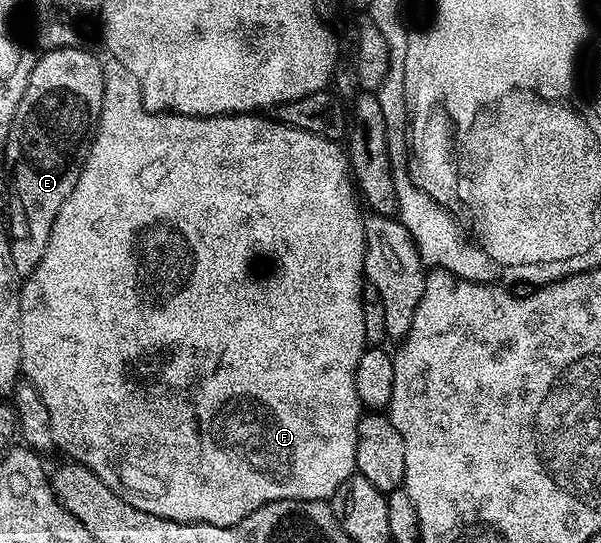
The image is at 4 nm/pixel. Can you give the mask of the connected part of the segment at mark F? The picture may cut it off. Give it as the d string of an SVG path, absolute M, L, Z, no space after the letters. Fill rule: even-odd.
M114 59L103 62L104 66L104 98L100 122L96 124L96 136L92 138L92 146L88 148L88 157L84 161L82 171L78 175L78 183L74 183L74 191L70 191L70 199L62 203L62 211L58 211L58 219L54 219L54 227L50 231L50 239L46 243L46 251L33 273L27 274L21 284L22 295L22 373L23 376L42 395L42 403L46 403L46 411L50 411L50 427L52 440L57 446L68 452L67 456L78 465L85 465L106 487L110 487L130 507L138 507L138 511L146 511L150 515L158 515L171 521L189 521L195 525L217 525L226 527L238 523L246 515L258 511L266 503L298 499L299 501L328 501L346 479L356 472L356 448L358 447L358 423L362 416L362 406L358 399L358 391L354 387L354 375L358 371L358 359L362 359L366 348L366 327L362 323L362 291L366 284L364 275L364 217L357 190L354 188L352 174L348 167L348 154L337 142L316 137L310 131L298 131L289 125L268 115L238 113L223 117L184 117L181 113L150 113L144 108L144 100L140 94L138 83L122 63Z

